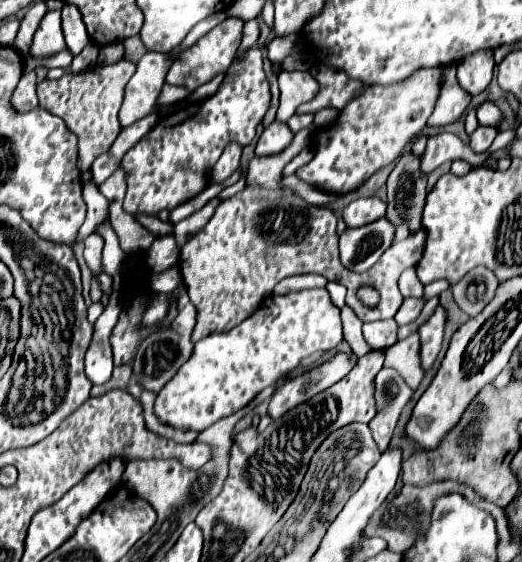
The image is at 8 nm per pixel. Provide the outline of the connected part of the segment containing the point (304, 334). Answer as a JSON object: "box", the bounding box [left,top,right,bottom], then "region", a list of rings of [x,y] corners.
{"box":[154,289,342,431],"region":[[[308,289],[288,295],[272,295],[266,301],[262,301],[260,307],[234,329],[212,333],[196,343],[192,357],[178,369],[178,373],[158,393],[154,405],[156,415],[172,427],[204,431],[218,419],[228,417],[234,411],[248,405],[264,387],[274,385],[280,375],[294,371],[302,359],[310,357],[316,351],[334,349],[342,340],[340,311],[338,307],[332,305],[326,289]]]}

